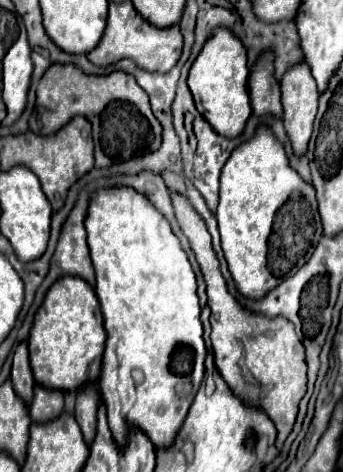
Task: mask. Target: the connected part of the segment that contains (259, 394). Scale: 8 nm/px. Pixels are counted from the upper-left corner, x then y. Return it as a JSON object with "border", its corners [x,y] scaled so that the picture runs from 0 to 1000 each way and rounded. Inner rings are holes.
{"border":[[[501,413],[507,451],[531,494],[548,502],[560,532],[571,536],[571,553],[589,570],[601,608],[606,608],[606,650],[618,655],[618,739],[636,790],[671,816],[671,824],[723,858],[746,867],[770,867],[787,879],[810,909],[805,947],[822,951],[834,926],[845,922],[863,879],[869,854],[892,833],[892,769],[886,769],[886,731],[875,727],[869,710],[845,680],[810,672],[781,676],[770,667],[723,663],[700,650],[700,642],[665,621],[659,595],[641,578],[641,561],[630,536],[618,532],[618,506],[601,489],[595,468],[560,443],[548,422],[525,413]]]}

